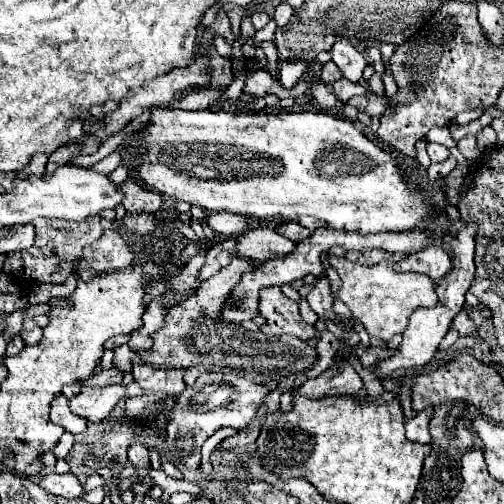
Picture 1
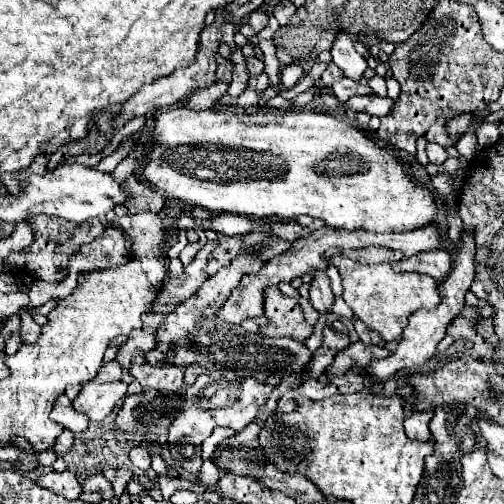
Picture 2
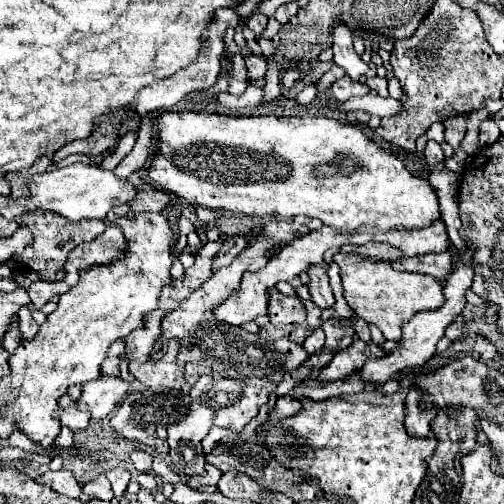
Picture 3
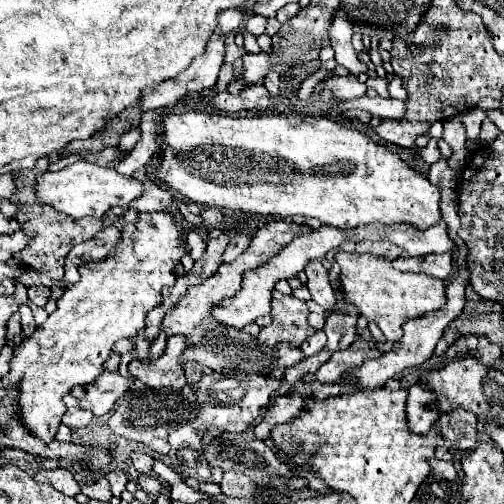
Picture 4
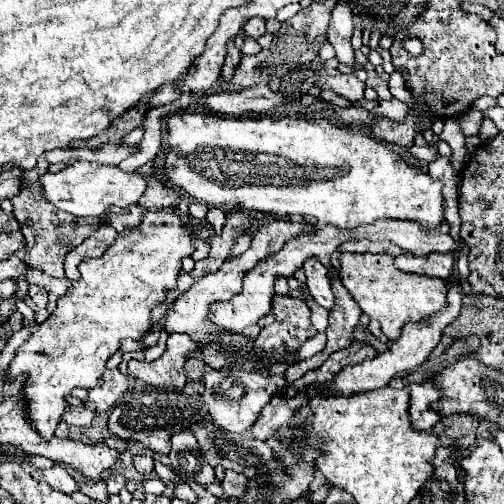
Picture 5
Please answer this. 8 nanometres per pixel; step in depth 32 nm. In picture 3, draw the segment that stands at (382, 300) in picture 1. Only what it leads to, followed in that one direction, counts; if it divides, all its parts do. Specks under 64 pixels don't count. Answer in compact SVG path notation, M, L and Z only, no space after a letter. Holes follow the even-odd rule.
M334 254L334 262L340 266L340 276L344 284L344 298L348 306L356 312L356 316L364 318L366 322L376 324L386 340L400 340L402 326L422 310L436 310L444 304L442 282L428 276L428 274L410 274L410 272L396 272L388 262L368 260L360 254Z

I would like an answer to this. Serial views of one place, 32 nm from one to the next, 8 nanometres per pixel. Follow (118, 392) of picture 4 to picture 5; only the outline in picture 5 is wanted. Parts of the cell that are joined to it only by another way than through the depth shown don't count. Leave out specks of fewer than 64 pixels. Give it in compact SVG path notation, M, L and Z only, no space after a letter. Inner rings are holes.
M118 368L114 370L106 370L102 376L102 384L96 388L90 388L88 400L84 400L84 404L88 408L94 408L98 414L106 412L108 408L112 408L116 404L116 400L124 394L124 390L128 390L130 386L134 386L136 378L132 378L130 374L120 372Z

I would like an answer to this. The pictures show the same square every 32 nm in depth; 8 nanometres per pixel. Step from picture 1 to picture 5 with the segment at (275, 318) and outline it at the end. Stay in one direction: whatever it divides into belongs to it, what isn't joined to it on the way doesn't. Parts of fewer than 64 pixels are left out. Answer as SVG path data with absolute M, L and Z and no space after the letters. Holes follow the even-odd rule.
M276 294L272 312L276 322L260 332L254 342L256 352L270 352L274 360L280 360L284 354L296 352L308 338L318 334L310 322L310 308L302 298Z

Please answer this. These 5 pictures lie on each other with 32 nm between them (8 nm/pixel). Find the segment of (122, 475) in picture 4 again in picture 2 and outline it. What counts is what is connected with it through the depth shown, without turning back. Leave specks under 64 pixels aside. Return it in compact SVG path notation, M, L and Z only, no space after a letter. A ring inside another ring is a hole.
M106 468L104 470L104 476L110 480L116 498L120 498L126 492L128 482L132 480L132 472L126 470L126 468Z

